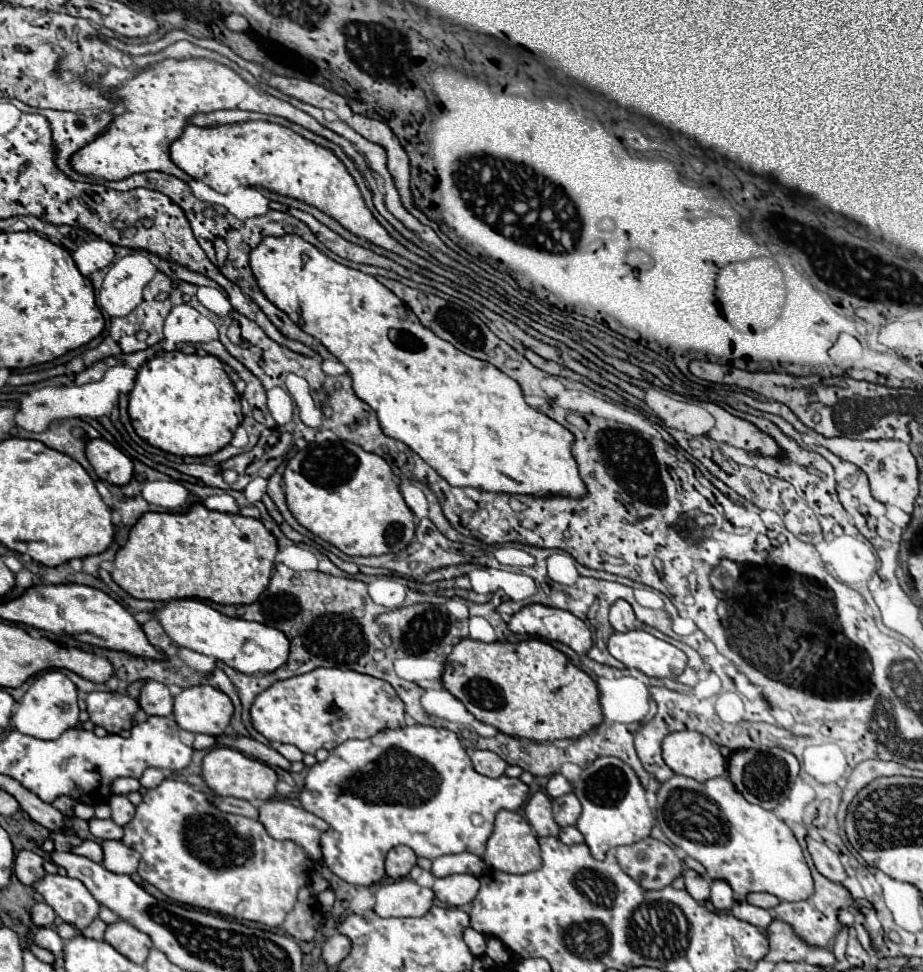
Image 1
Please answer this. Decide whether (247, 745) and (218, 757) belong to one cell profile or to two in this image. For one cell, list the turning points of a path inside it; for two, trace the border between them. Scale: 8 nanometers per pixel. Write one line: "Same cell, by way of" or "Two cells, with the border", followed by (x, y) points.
Two cells, with the border (217, 746), (237, 749), (247, 756), (259, 759), (278, 770)

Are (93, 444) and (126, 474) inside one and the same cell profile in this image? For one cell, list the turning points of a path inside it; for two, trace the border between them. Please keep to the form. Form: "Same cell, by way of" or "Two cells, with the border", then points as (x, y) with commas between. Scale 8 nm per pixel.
Same cell, by way of (113, 453), (125, 472)

